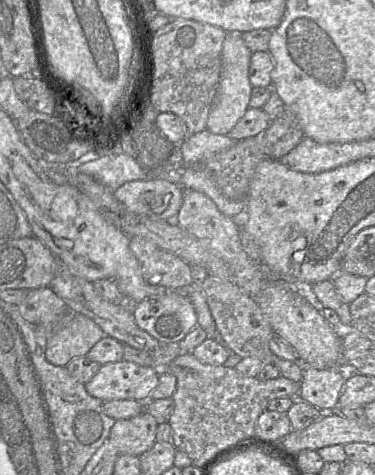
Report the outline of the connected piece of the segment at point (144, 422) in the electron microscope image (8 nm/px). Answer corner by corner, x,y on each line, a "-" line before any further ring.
148,412
129,419
116,420
109,434
109,440
119,454
140,456
151,449
156,442
158,423

